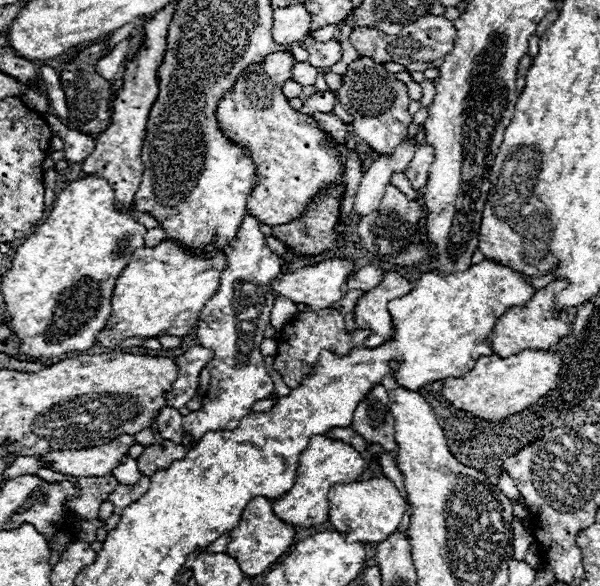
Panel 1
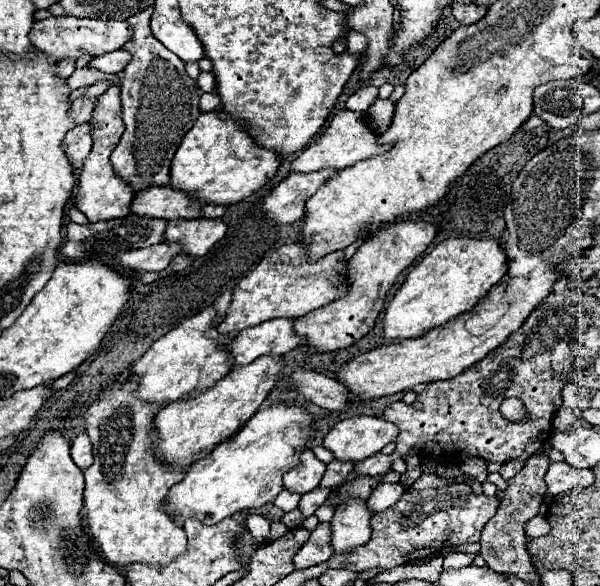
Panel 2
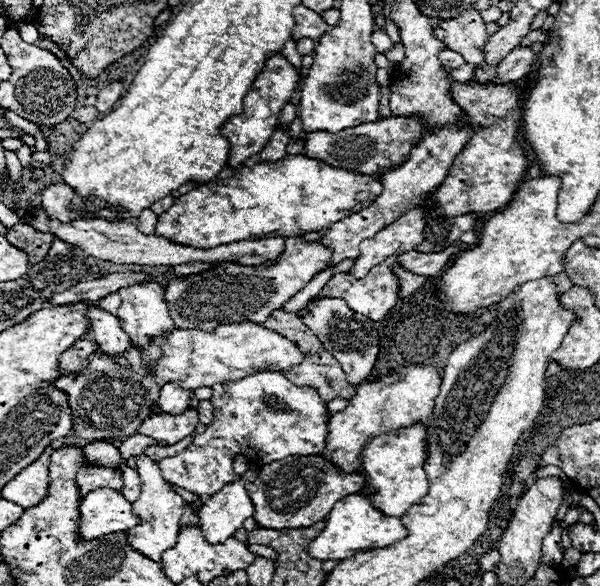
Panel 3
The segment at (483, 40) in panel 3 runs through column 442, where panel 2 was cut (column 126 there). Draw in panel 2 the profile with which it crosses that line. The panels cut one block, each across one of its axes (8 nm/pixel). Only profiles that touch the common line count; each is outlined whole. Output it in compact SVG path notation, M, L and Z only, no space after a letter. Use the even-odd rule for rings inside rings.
M52 16L52 18L40 20L32 26L32 30L28 34L34 48L38 48L40 52L44 52L56 60L80 58L80 54L84 54L84 52L88 52L92 56L114 52L114 50L120 50L122 44L126 44L126 40L130 40L130 36L134 36L134 30L124 20L102 22L102 20L94 20L94 18L74 18L74 16Z

